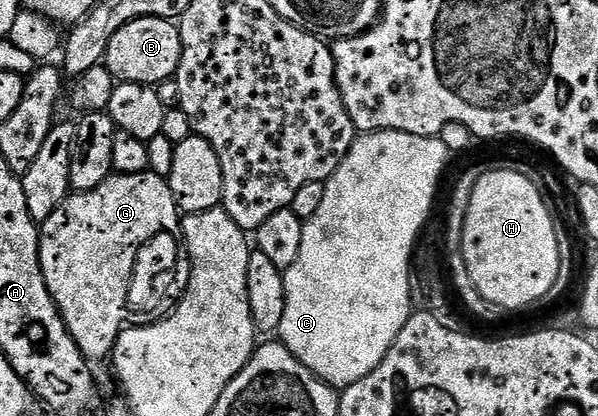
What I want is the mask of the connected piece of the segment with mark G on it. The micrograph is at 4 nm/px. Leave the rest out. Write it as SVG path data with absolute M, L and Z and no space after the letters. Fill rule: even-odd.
M149 172L144 174L115 174L111 173L109 178L104 179L96 188L91 190L84 190L81 192L71 193L70 197L65 198L62 203L56 208L56 212L52 212L52 216L48 216L48 220L41 223L40 233L38 236L38 255L40 256L40 264L44 272L44 280L48 284L48 292L52 296L52 300L56 304L56 308L62 314L64 324L68 328L68 332L76 344L80 348L80 352L88 360L95 360L94 358L109 359L114 353L114 345L116 340L123 332L127 325L126 312L128 313L127 302L129 300L130 283L136 278L137 254L140 248L144 245L153 243L157 234L162 234L165 230L177 231L180 226L180 211L176 200L172 196L172 188L169 181L162 178L158 174L151 174Z

